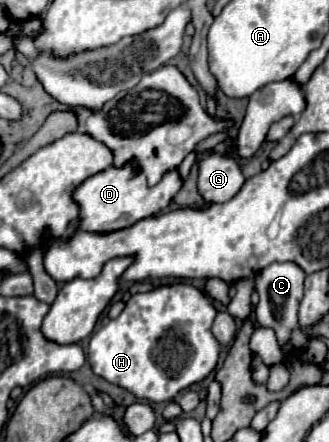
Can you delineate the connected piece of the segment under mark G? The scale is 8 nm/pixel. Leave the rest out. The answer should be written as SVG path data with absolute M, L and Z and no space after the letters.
M214 150L200 152L198 158L198 192L208 204L226 202L242 188L244 176L236 160L216 154Z

